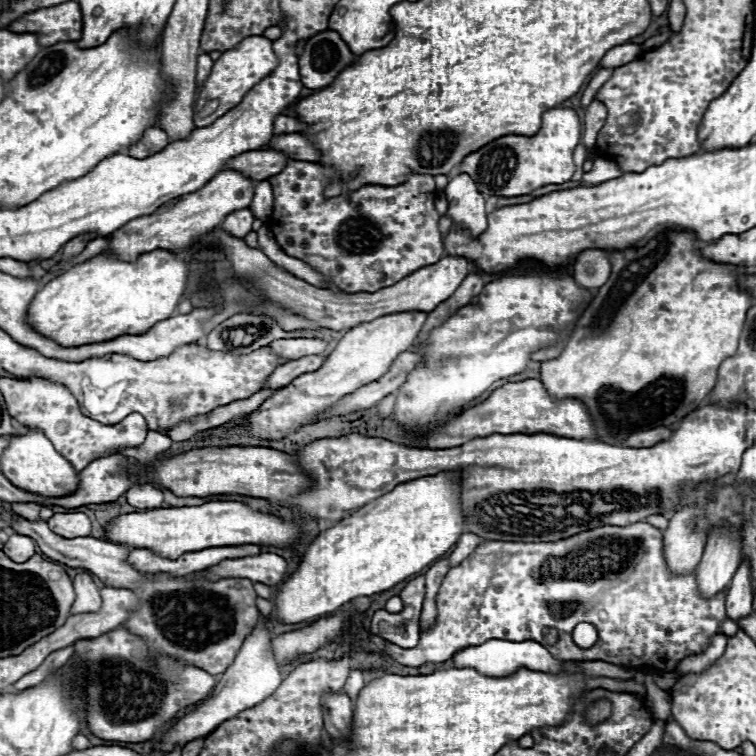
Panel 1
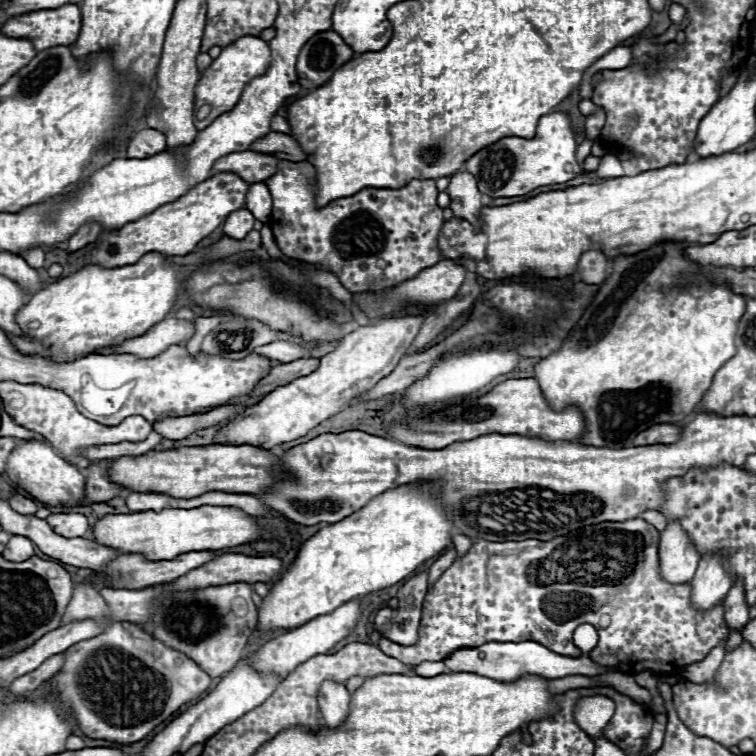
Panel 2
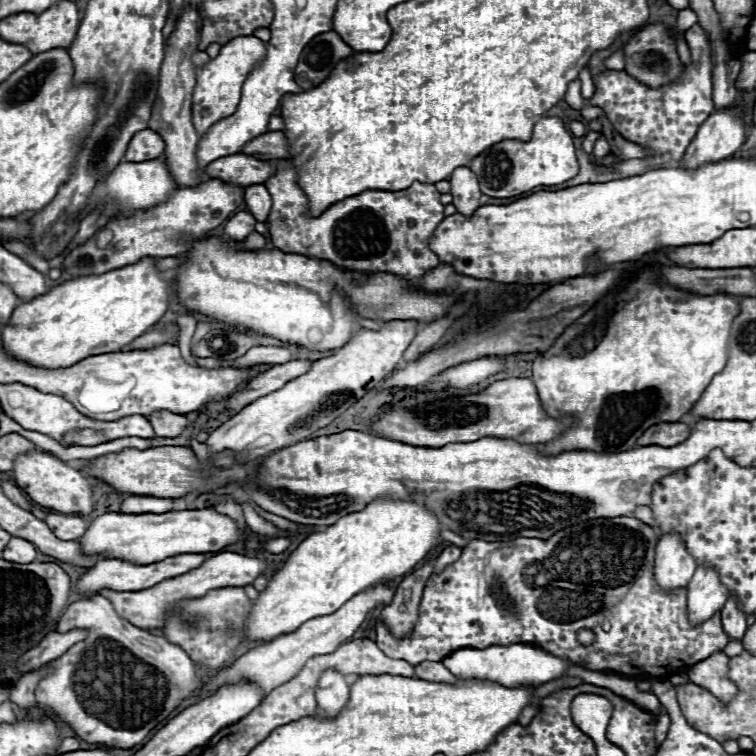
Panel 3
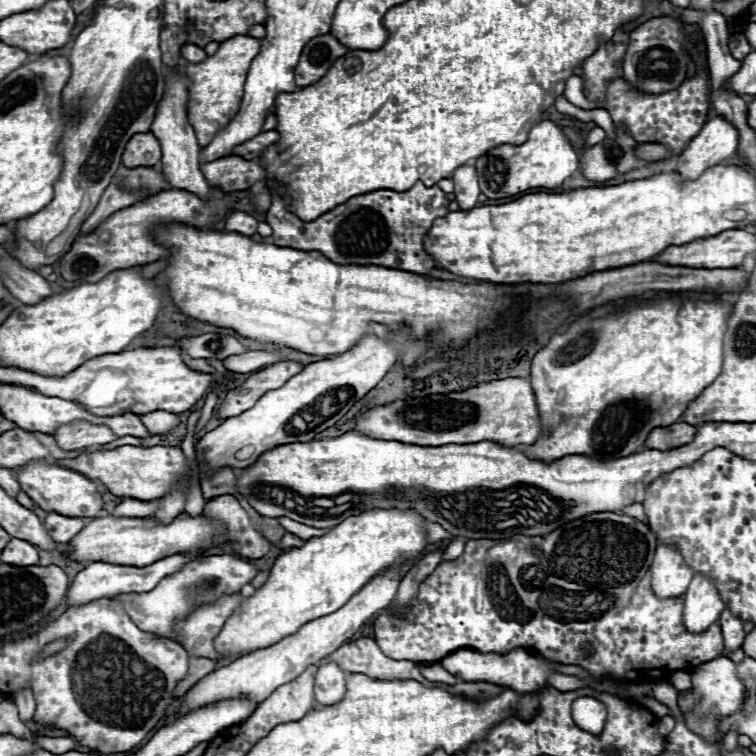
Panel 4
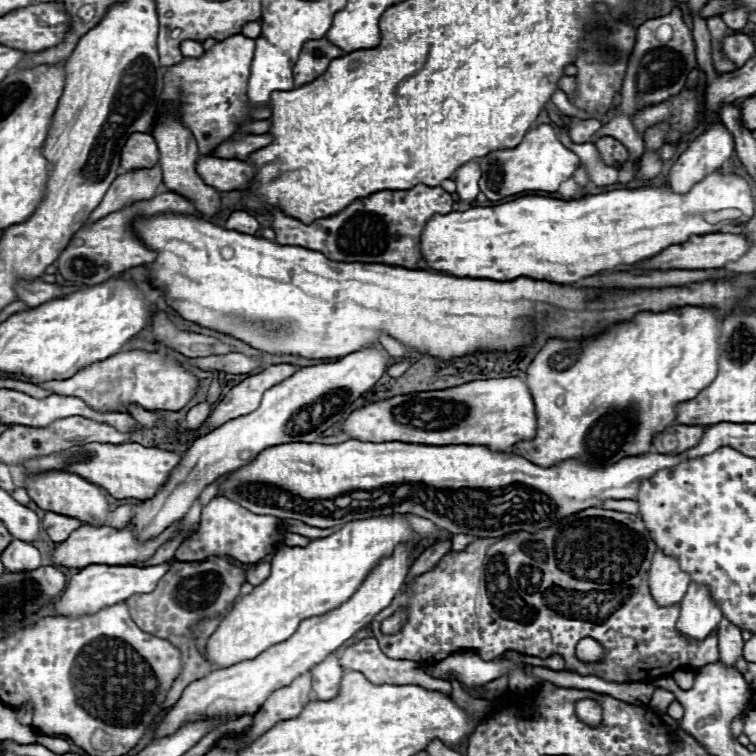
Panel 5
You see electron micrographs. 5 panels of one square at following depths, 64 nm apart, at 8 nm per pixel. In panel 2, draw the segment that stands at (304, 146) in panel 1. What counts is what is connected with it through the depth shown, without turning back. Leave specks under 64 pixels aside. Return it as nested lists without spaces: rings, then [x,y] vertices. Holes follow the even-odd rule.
[[[270,132],[270,136],[266,136],[266,140],[258,140],[258,144],[254,144],[252,150],[274,154],[282,160],[292,160],[292,162],[300,162],[308,158],[308,154],[302,150],[302,146],[294,136],[280,134],[280,132]]]

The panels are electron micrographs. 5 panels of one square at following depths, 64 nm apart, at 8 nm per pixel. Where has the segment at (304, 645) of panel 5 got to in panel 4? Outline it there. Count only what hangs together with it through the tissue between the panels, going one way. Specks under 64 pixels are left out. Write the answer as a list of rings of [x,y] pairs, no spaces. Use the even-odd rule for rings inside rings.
[[[390,568],[390,572],[382,572],[382,576],[374,576],[374,580],[370,580],[370,584],[362,588],[362,592],[356,592],[338,612],[332,612],[330,616],[322,616],[318,620],[310,620],[296,634],[286,636],[268,648],[260,648],[256,652],[240,656],[232,664],[218,668],[212,674],[204,676],[200,682],[194,684],[194,688],[186,692],[184,704],[176,712],[176,716],[182,716],[194,708],[200,708],[200,706],[206,706],[206,704],[212,704],[230,696],[246,696],[254,702],[262,702],[266,696],[270,696],[270,692],[274,692],[274,688],[288,684],[290,680],[300,676],[310,664],[316,664],[318,660],[338,650],[346,640],[350,640],[360,630],[360,626],[374,612],[388,608],[396,596],[400,576],[402,576],[400,568]]]

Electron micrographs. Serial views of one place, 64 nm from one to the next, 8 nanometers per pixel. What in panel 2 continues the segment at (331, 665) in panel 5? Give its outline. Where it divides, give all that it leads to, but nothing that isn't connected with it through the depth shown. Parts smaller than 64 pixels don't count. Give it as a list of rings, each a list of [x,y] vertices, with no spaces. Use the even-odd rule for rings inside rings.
[[[326,680],[318,690],[318,704],[326,728],[338,728],[350,712],[350,692],[344,684],[334,684]]]

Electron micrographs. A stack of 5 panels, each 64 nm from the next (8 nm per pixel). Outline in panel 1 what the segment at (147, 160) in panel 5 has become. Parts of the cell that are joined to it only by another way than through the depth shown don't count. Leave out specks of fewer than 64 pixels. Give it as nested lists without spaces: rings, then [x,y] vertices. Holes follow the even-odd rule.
[[[148,128],[142,136],[142,140],[138,140],[136,144],[132,144],[128,148],[128,154],[134,158],[146,158],[152,156],[160,150],[164,150],[170,144],[170,138],[166,132],[162,132],[160,128]]]

